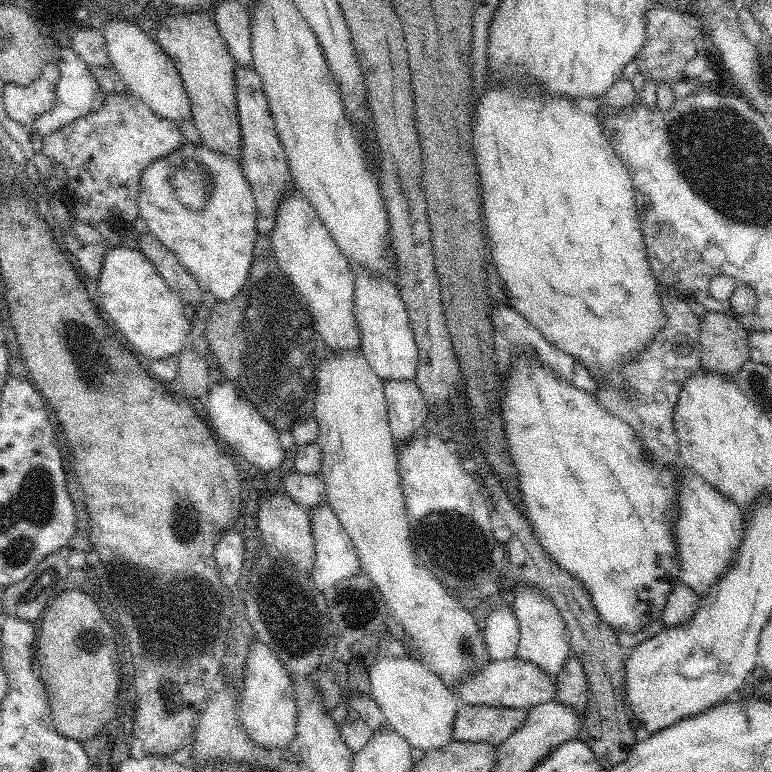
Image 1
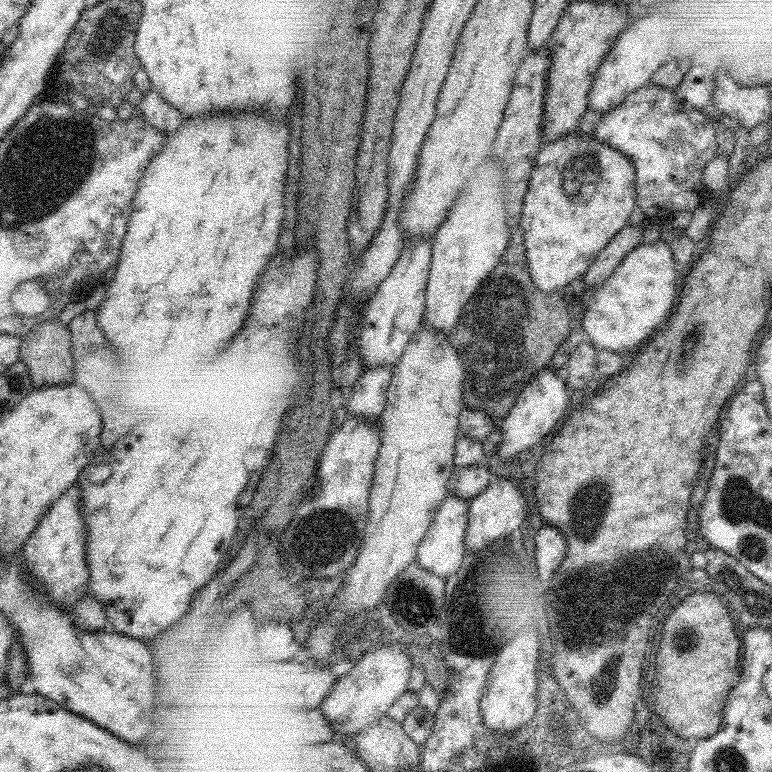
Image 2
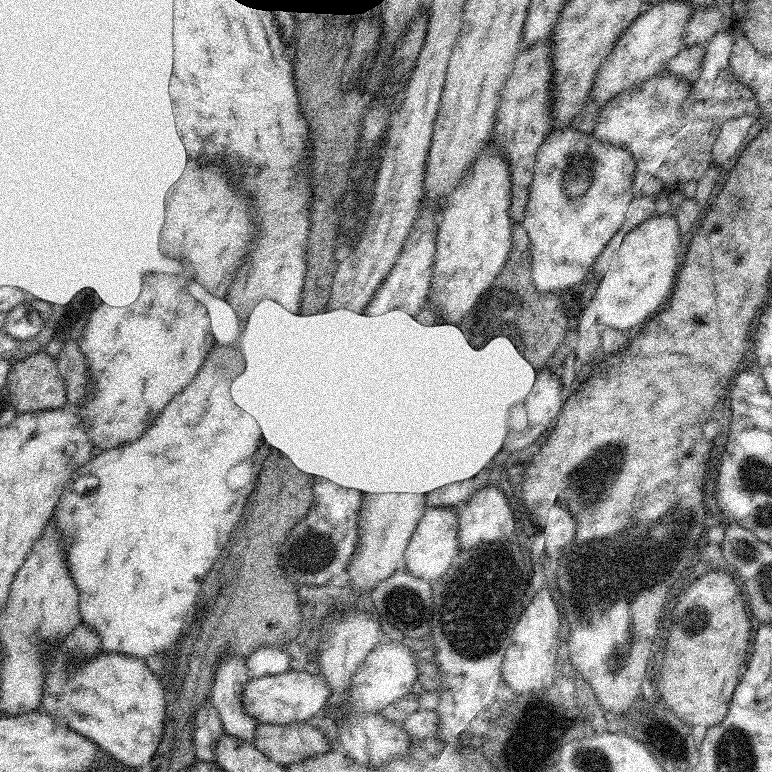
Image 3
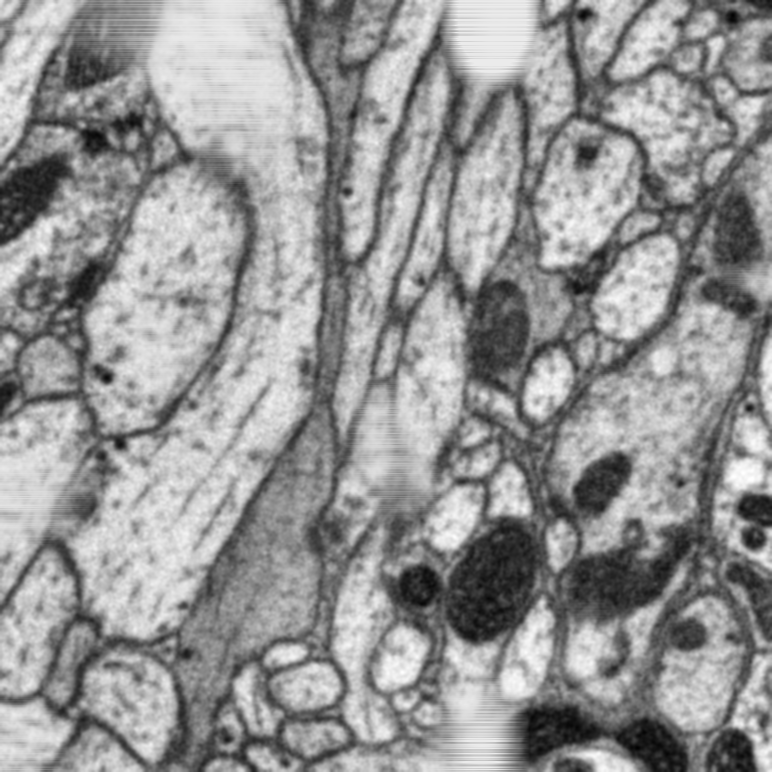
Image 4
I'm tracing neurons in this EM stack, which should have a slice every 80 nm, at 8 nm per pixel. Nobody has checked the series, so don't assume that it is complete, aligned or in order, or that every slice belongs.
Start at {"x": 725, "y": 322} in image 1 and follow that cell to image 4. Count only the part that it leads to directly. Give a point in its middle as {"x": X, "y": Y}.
{"x": 48, "y": 367}

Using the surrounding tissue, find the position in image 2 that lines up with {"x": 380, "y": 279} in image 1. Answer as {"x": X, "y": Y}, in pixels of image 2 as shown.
{"x": 391, "y": 279}

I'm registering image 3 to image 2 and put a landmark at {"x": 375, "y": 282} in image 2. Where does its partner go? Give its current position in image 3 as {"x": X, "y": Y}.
{"x": 362, "y": 287}

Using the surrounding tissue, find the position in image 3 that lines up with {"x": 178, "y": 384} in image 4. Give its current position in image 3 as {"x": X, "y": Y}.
{"x": 162, "y": 401}

